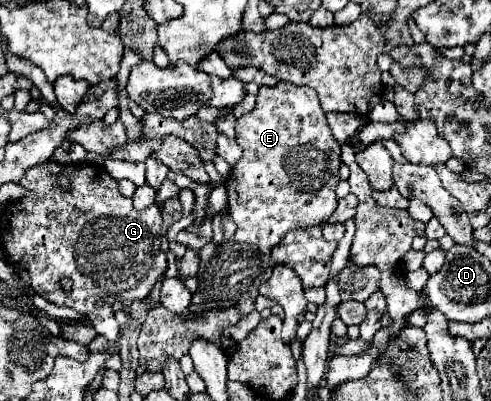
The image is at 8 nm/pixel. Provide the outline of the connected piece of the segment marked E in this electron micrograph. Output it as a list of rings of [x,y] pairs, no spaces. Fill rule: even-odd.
[[[291,82],[263,86],[255,110],[237,120],[235,132],[243,156],[225,182],[229,214],[237,224],[235,242],[253,242],[269,254],[287,232],[317,226],[335,212],[341,144],[331,134],[315,90]]]

